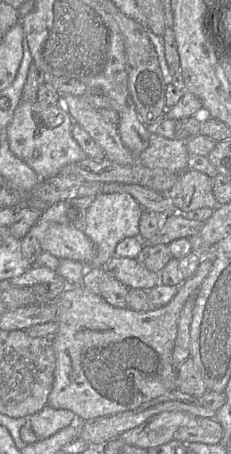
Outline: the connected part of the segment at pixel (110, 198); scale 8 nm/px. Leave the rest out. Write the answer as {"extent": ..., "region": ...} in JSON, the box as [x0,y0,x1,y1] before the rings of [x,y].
{"extent":[84,192,142,269],"region":[[[125,192],[95,196],[86,213],[84,233],[93,242],[96,255],[89,264],[85,265],[86,269],[102,267],[114,256],[116,246],[121,240],[140,235],[139,221],[142,211],[140,204]]]}

